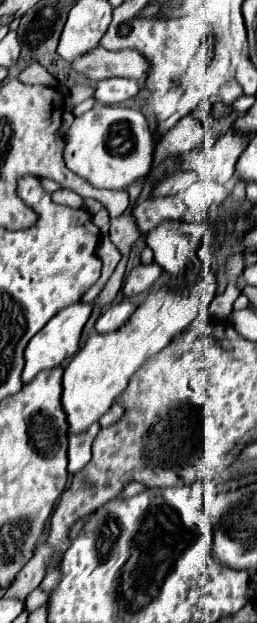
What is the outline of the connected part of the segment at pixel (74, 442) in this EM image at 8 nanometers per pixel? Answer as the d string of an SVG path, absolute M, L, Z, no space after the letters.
M93 423L85 433L69 437L69 449L67 449L69 465L67 465L67 473L75 475L91 461L91 445L93 445L97 433L99 433L99 423Z

